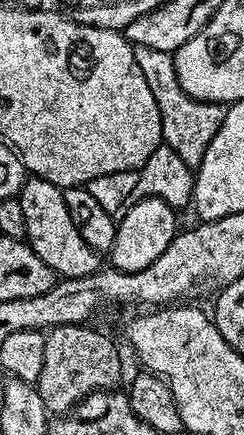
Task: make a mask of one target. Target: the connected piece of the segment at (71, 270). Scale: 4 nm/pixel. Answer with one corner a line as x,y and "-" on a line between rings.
33,176
21,185
19,199
23,206
23,219
27,222
25,240
53,273
70,280
71,278
83,278
97,271
98,253
94,252
91,246
87,246
79,230
75,230
75,222
71,222
71,214
67,214
65,194
62,189
43,178

